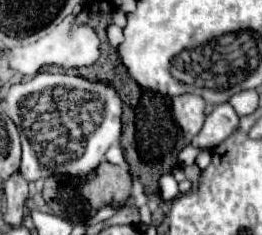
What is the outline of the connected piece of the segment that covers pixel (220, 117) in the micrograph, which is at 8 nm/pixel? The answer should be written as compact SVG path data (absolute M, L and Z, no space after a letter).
M219 103L219 105L215 105L213 111L215 111L215 117L205 119L203 129L193 137L191 145L199 147L199 149L211 149L235 131L239 117L229 103Z

